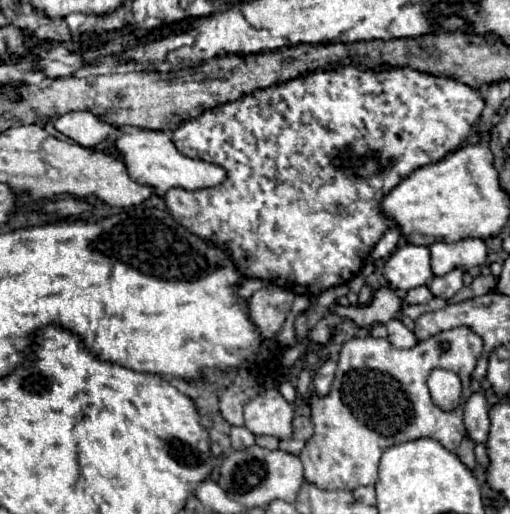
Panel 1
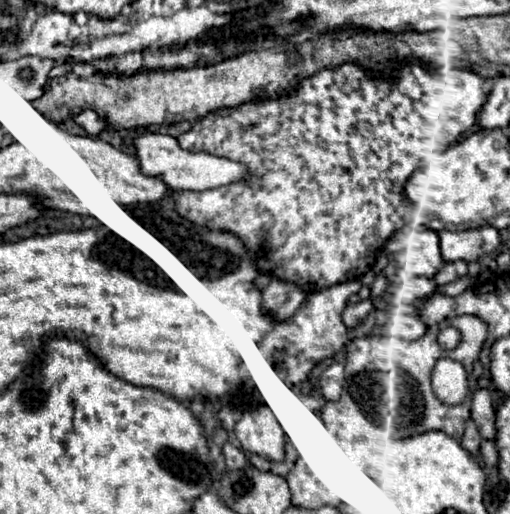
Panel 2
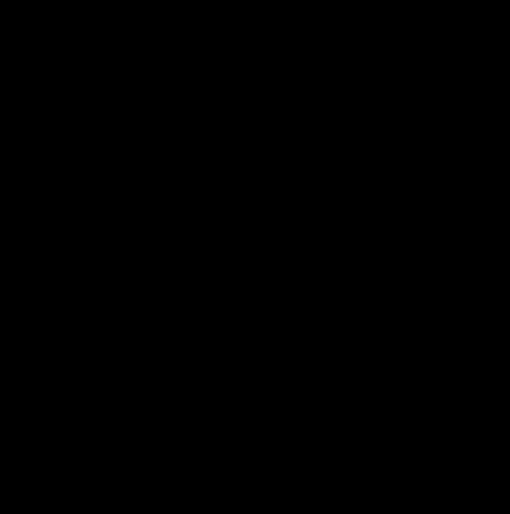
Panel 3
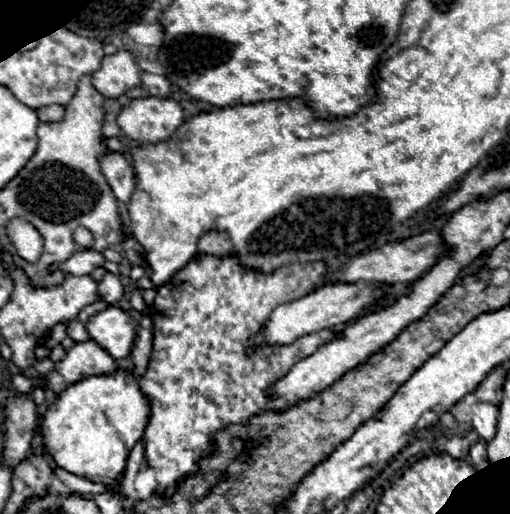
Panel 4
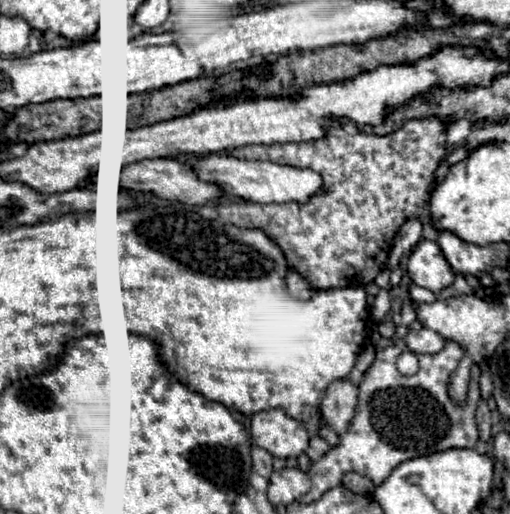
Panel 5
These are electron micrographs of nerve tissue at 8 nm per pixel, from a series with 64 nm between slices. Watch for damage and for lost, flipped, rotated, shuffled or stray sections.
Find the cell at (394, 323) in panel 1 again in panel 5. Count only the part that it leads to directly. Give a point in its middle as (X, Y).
(425, 341)

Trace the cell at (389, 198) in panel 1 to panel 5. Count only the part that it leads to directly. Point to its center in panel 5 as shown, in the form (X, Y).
(495, 196)

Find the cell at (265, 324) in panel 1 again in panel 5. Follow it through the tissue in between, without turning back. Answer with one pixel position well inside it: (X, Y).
(300, 289)

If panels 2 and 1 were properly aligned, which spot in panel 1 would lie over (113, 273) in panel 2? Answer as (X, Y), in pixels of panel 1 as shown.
(119, 263)

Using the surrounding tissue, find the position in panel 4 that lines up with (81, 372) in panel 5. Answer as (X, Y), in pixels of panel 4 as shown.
(340, 78)

